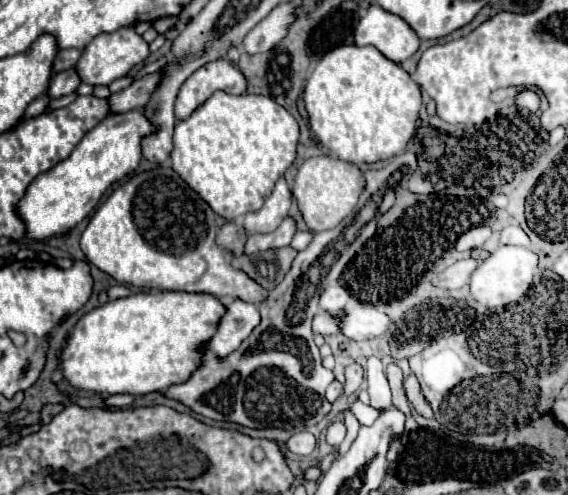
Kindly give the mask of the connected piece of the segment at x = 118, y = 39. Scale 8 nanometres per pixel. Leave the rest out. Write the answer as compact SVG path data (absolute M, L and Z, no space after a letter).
M124 27L114 33L96 35L84 49L76 63L76 73L82 83L88 85L110 85L112 81L128 75L136 65L142 65L150 55L148 43L134 31L134 27Z

